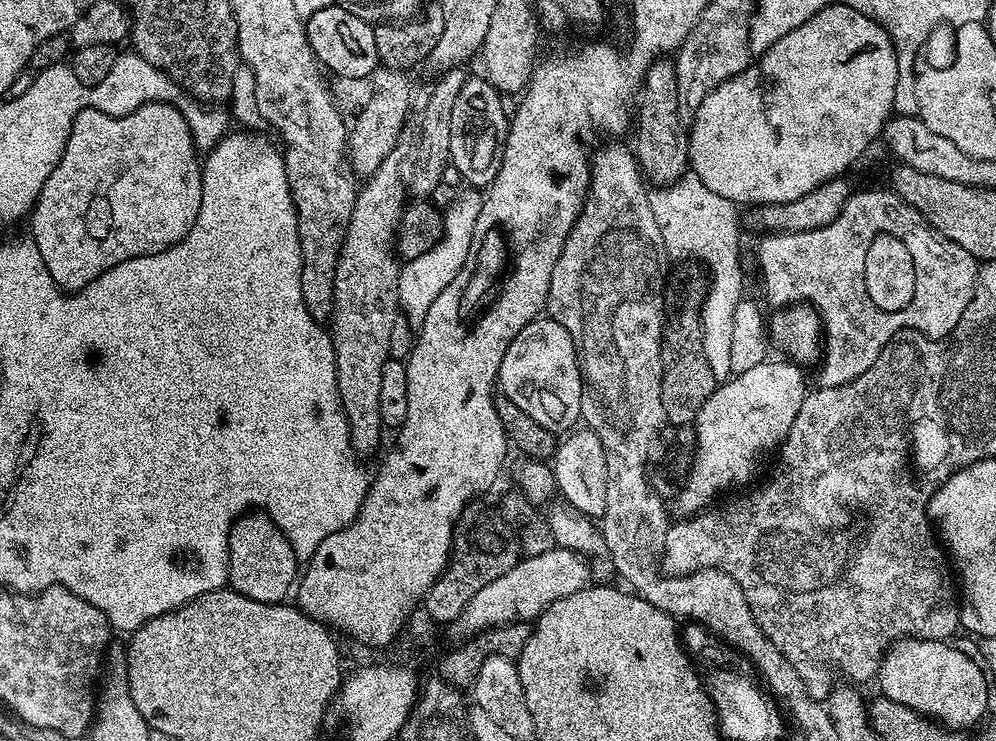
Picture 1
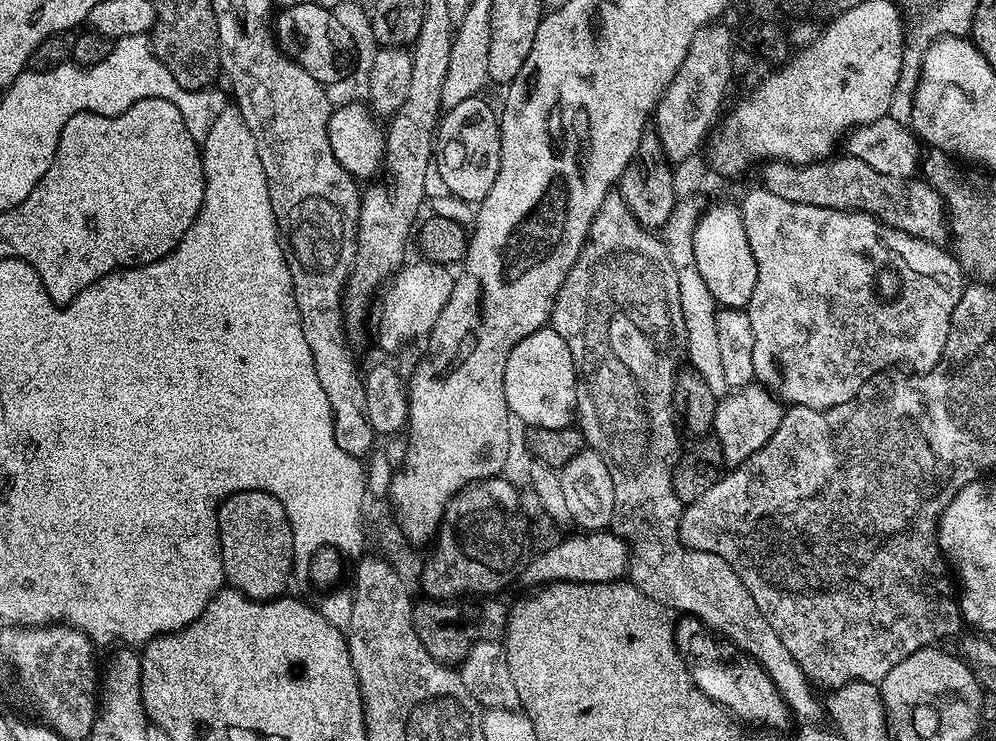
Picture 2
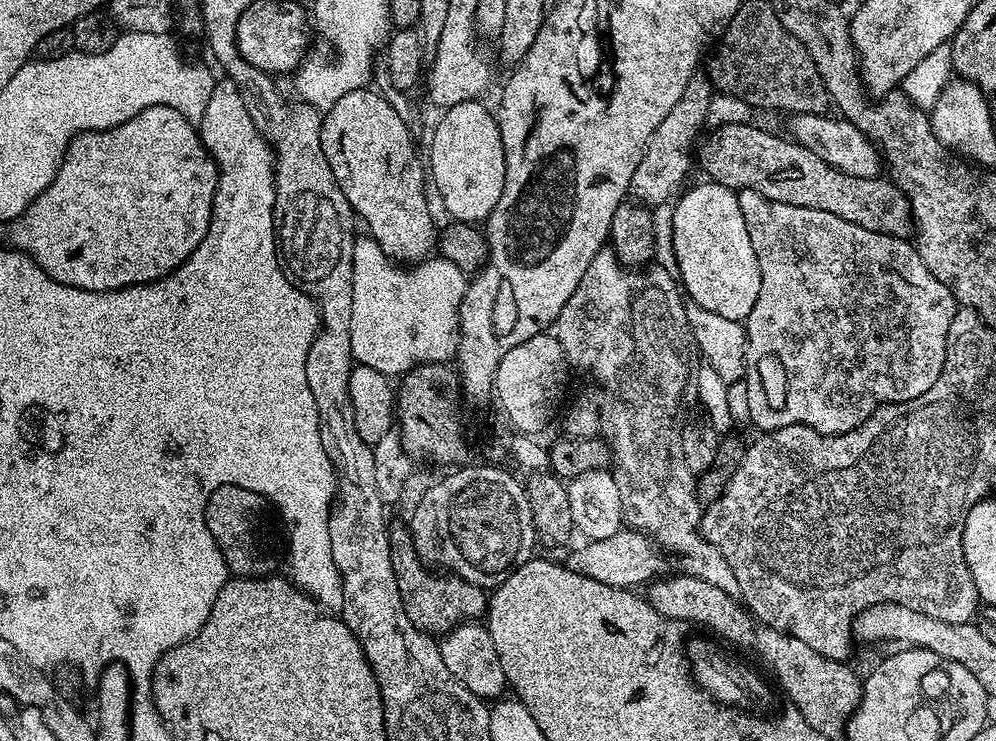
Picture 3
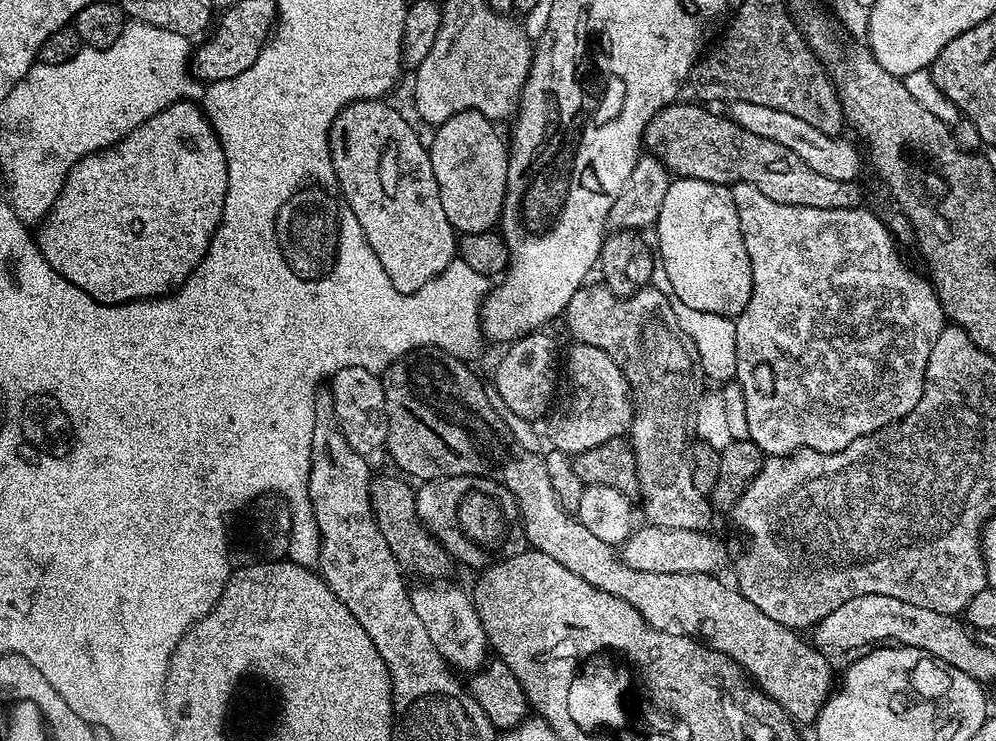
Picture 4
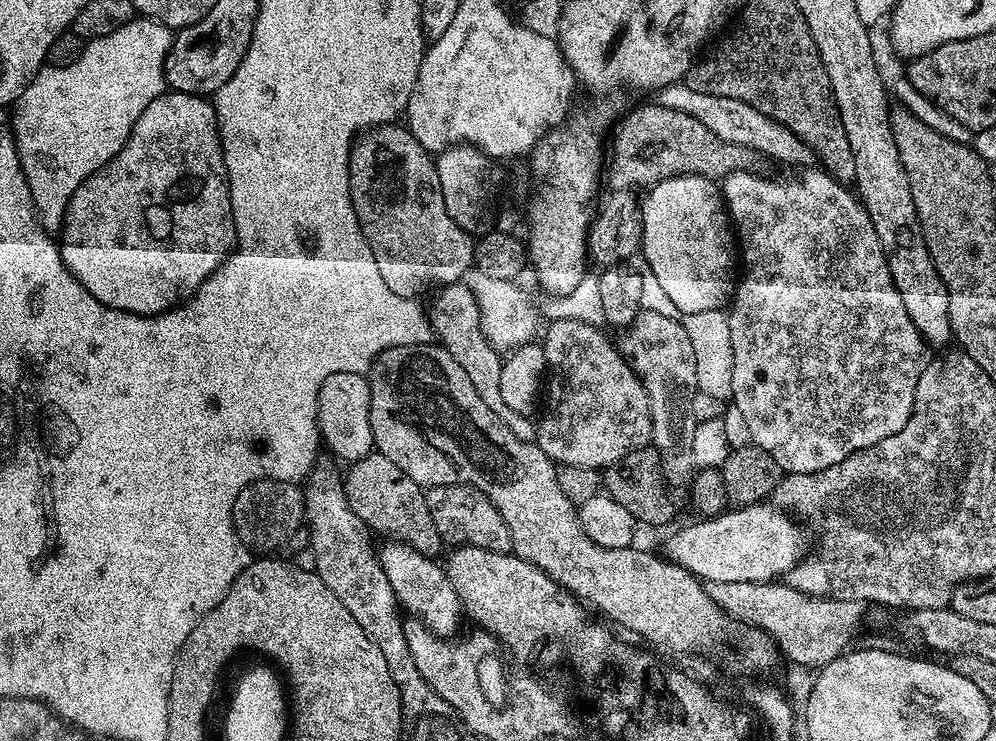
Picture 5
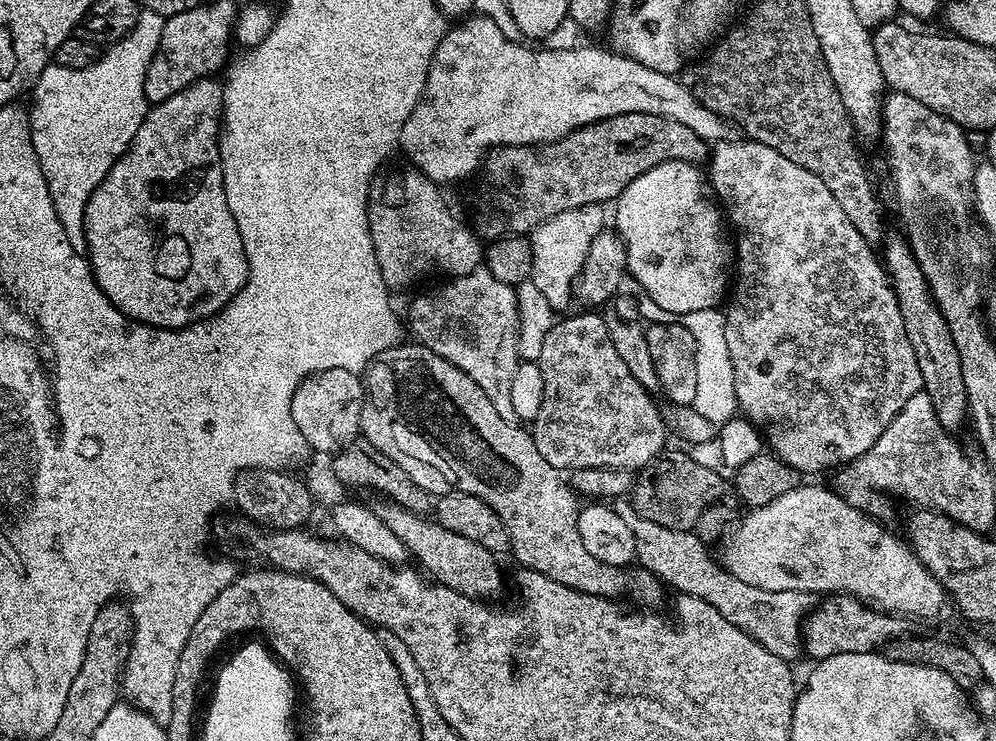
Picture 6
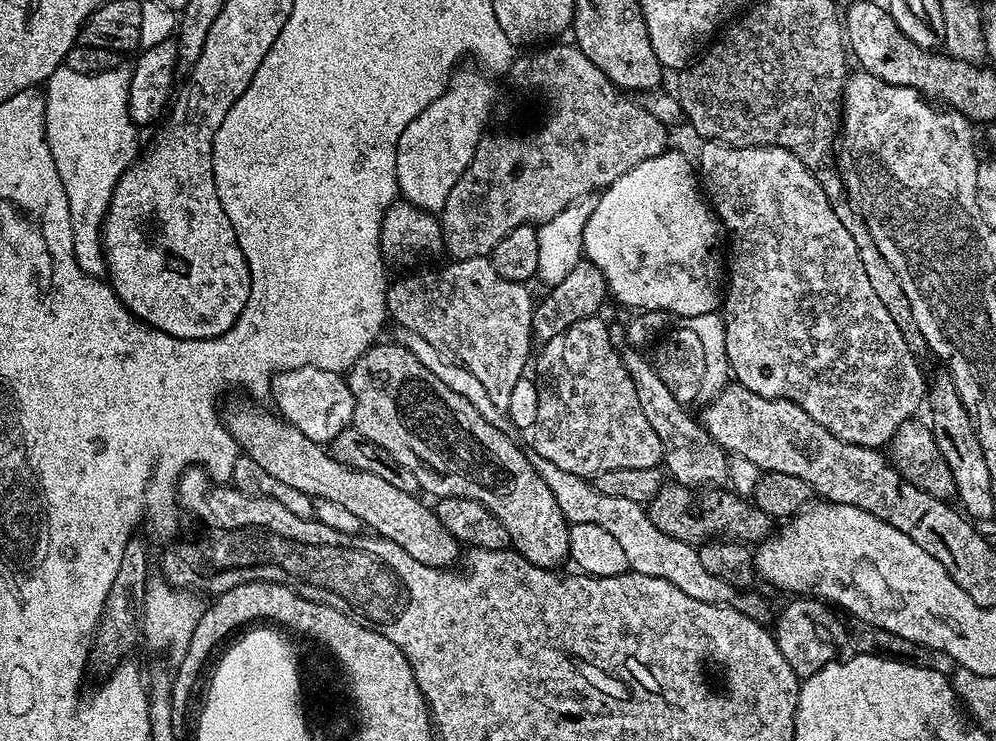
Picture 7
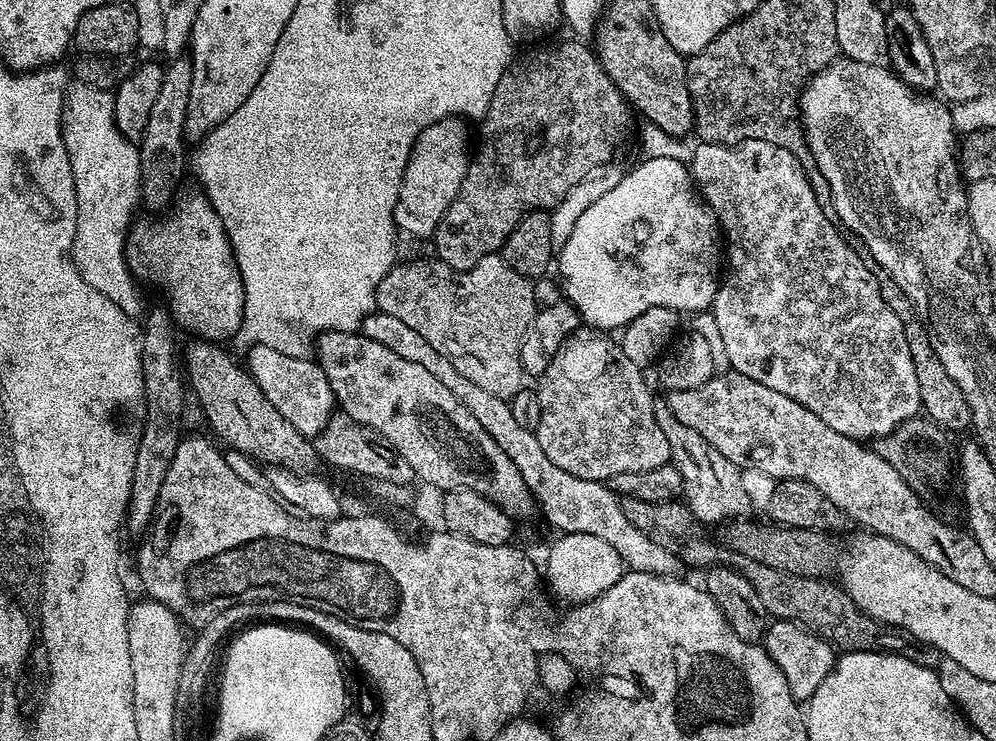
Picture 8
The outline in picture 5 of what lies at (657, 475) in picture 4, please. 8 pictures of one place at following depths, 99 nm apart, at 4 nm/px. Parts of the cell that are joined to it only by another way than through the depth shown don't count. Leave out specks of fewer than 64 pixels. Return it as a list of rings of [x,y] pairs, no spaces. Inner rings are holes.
[[[640,311],[636,320],[623,333],[618,340],[620,352],[628,364],[636,372],[644,384],[644,389],[650,402],[652,415],[652,442],[651,447],[658,450],[660,455],[660,469],[664,471],[664,479],[669,485],[687,485],[694,475],[691,446],[694,441],[694,432],[698,423],[697,417],[692,417],[692,403],[698,399],[697,367],[695,366],[694,349],[690,337],[678,320],[666,317],[652,311]]]

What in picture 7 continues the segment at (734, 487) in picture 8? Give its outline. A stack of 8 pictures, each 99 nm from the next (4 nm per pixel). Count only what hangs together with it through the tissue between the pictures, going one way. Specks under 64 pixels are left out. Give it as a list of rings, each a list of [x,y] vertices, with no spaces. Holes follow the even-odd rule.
[[[631,346],[620,348],[620,357],[626,366],[626,374],[630,374],[634,390],[638,393],[638,403],[641,404],[650,427],[654,429],[654,434],[658,434],[662,442],[664,451],[662,464],[667,475],[673,481],[693,490],[723,485],[725,483],[723,480],[729,479],[730,476],[729,453],[725,452],[718,442],[714,442],[714,438],[705,430],[703,423],[697,417],[695,420],[688,413],[689,409],[680,404],[678,398],[674,398],[674,394],[670,394],[670,386],[666,386],[666,382],[662,382],[662,378],[656,373],[655,363],[644,356],[647,355],[641,349]]]

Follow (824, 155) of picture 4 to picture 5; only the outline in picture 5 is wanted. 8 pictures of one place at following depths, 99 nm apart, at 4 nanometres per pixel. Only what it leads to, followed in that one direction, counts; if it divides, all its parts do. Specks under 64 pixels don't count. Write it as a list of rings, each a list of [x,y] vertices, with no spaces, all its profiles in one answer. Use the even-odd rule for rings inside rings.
[[[677,82],[659,89],[658,102],[662,106],[670,106],[670,110],[682,110],[682,114],[690,114],[690,118],[698,118],[698,122],[702,122],[702,126],[706,126],[713,134],[718,134],[718,138],[722,138],[722,142],[734,142],[734,146],[746,146],[751,152],[757,153],[761,157],[769,156],[770,159],[778,160],[782,164],[808,166],[811,165],[808,163],[813,163],[812,149],[807,148],[789,128],[782,126],[774,118],[766,118],[766,114],[762,114],[762,110],[754,110],[754,106],[746,106],[746,102],[738,102],[738,98],[718,98],[714,94],[701,94],[700,91],[691,88],[689,84]]]

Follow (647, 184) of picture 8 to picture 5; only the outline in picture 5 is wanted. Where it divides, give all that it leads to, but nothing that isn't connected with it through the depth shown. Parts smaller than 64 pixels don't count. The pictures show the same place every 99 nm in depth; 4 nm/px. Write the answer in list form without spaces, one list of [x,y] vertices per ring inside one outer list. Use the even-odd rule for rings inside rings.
[[[671,176],[651,185],[646,195],[648,197],[640,200],[644,227],[642,253],[667,297],[686,314],[723,309],[731,301],[738,283],[738,244],[728,210],[724,207],[721,185],[704,176]]]

